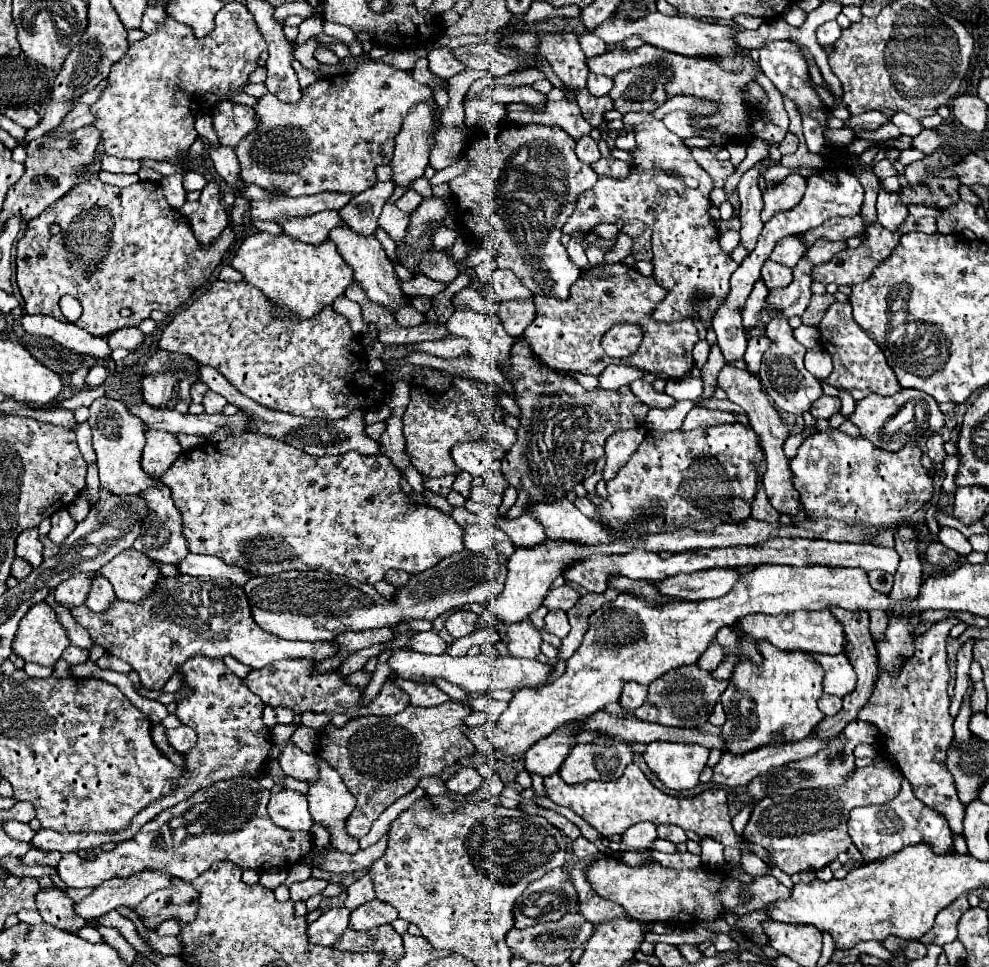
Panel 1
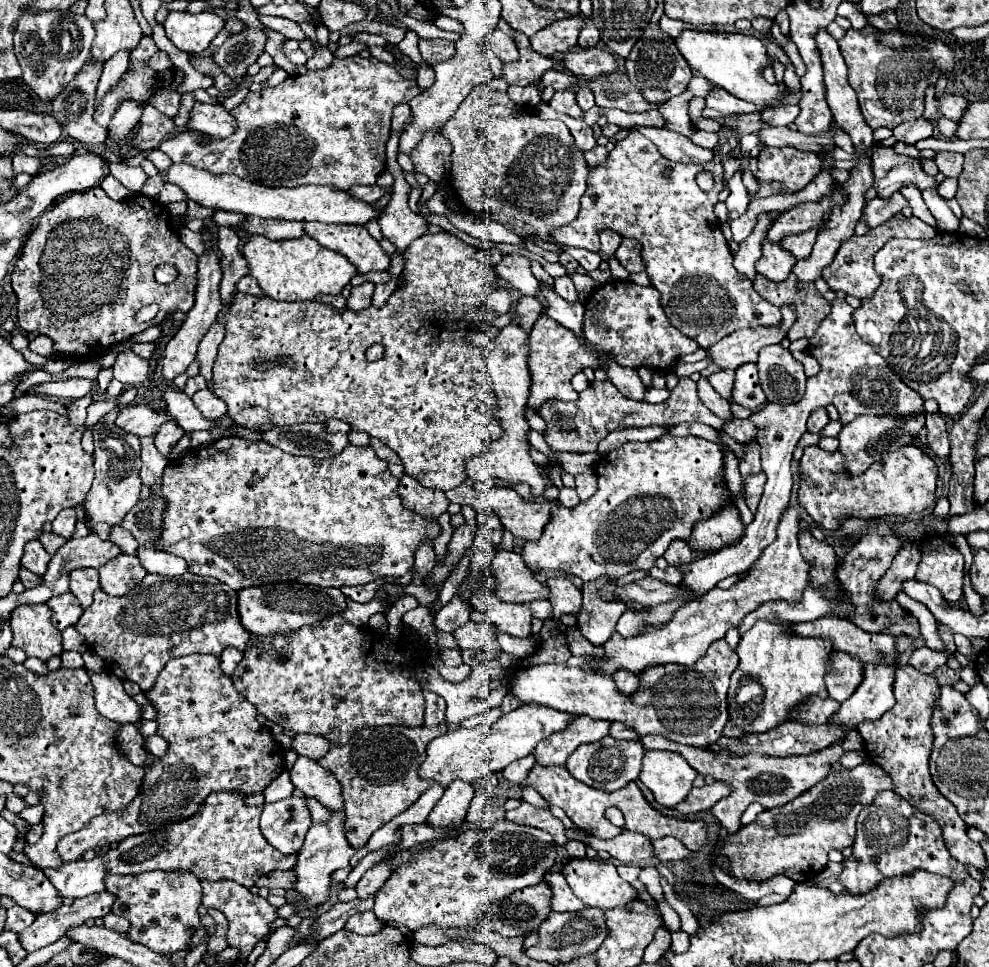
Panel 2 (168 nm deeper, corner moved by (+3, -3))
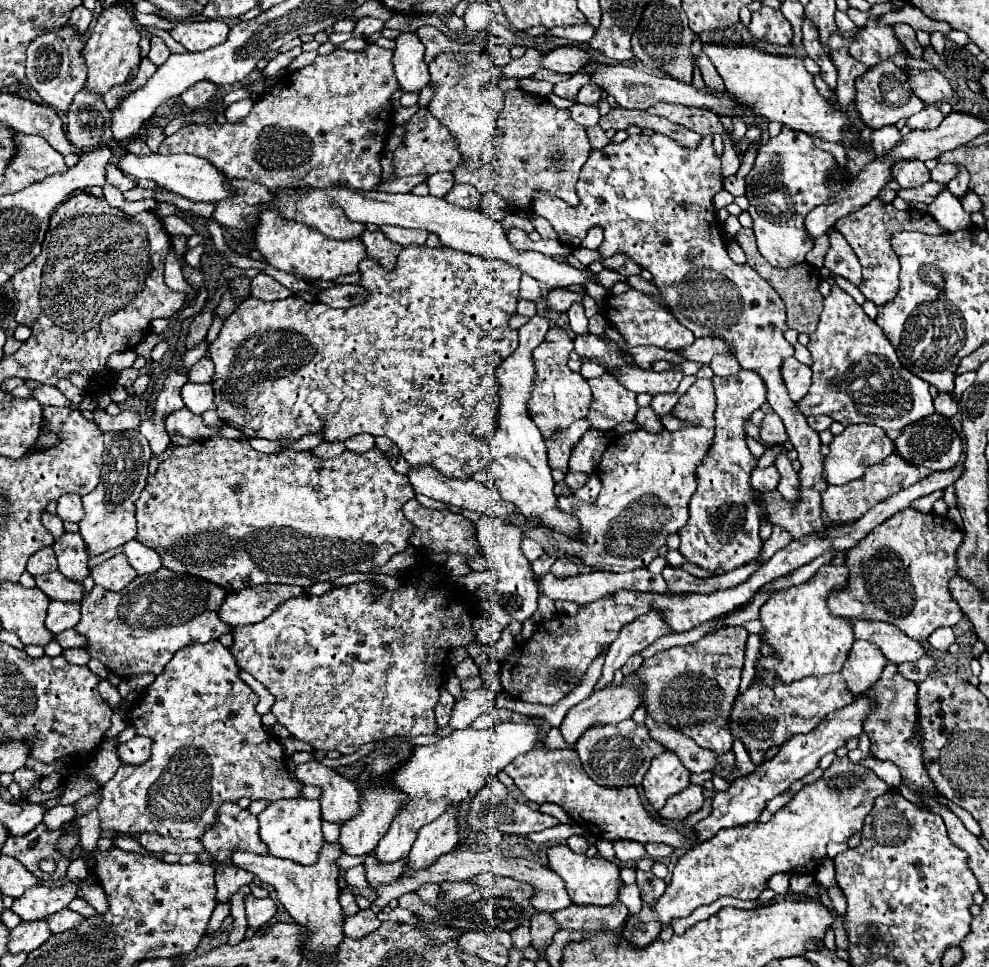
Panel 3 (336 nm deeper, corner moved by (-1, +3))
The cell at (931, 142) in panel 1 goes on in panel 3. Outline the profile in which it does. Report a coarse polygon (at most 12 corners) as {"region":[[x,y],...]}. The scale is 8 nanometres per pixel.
{"region":[[964,165],[958,167],[956,177],[948,183],[956,197],[968,191],[970,173]]}

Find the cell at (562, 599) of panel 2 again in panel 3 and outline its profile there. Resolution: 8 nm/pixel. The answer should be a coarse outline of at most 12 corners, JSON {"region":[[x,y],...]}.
{"region":[[556,559],[552,573],[556,577],[578,575],[572,561]]}

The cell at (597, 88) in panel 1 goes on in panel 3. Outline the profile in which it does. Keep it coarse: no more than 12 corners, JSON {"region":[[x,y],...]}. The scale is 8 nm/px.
{"region":[[588,83],[580,89],[576,101],[598,105],[600,87]]}

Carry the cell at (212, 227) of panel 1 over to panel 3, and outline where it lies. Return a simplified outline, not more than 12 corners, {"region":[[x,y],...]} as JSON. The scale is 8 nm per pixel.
{"region":[[212,311],[193,318],[186,335],[186,349],[206,339],[214,319]]}

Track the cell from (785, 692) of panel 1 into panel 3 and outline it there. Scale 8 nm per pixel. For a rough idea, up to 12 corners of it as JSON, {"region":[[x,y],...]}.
{"region":[[848,569],[774,593],[760,609],[754,685],[840,673],[852,625],[826,597]]}

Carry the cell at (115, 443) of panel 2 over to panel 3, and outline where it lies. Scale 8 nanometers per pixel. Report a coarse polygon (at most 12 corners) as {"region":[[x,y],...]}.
{"region":[[104,433],[98,487],[82,497],[88,555],[136,537],[152,451]]}

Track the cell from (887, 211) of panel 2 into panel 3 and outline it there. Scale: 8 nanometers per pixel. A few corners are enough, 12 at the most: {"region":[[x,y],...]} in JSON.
{"region":[[928,181],[916,189],[900,189],[906,203],[930,205],[944,185]]}

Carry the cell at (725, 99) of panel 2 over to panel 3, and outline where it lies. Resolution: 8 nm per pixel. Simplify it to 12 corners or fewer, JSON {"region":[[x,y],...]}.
{"region":[[704,53],[698,55],[704,83],[710,91],[726,91],[722,77]]}

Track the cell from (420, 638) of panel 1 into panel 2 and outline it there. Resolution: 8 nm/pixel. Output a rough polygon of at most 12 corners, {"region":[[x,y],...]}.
{"region":[[458,649],[442,651],[442,661],[450,667],[462,665]]}

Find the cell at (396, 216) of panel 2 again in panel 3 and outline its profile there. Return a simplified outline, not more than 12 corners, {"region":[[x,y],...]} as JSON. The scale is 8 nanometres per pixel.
{"region":[[384,225],[380,231],[400,245],[426,243],[422,229]]}

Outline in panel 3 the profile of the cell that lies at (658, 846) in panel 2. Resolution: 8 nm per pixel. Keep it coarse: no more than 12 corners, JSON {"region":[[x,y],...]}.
{"region":[[646,843],[650,859],[672,855],[674,847],[664,843]]}

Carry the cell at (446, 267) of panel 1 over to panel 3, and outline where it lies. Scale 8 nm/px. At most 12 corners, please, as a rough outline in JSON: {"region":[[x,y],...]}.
{"region":[[408,245],[366,303],[248,297],[210,345],[246,437],[486,467],[520,269]]}

